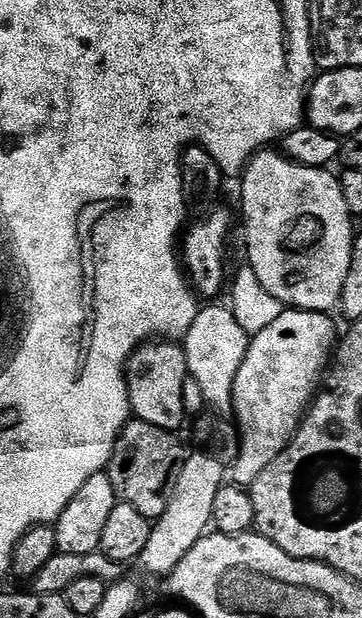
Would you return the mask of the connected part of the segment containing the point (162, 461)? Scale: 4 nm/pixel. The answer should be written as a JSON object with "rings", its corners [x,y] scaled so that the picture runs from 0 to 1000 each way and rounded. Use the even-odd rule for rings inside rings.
{"rings":[[[362,678],[345,686],[296,754],[326,811],[362,814],[384,833],[414,840],[450,833],[467,812],[472,780],[517,733],[489,706],[486,699],[428,691],[428,684]]]}

